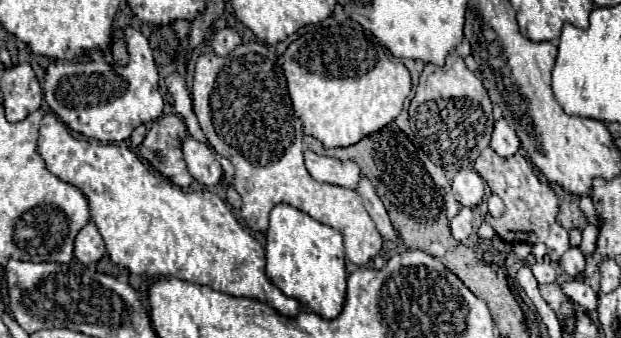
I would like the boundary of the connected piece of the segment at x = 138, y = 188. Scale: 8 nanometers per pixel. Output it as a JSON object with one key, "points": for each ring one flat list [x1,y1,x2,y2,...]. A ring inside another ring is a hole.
{"points":[[52,137,38,139,38,153,44,157,48,169,66,183,76,185,90,203,92,221,104,237,110,259,126,267,132,275,152,275,152,277,178,277,190,283,208,285,216,291,234,297,248,297,262,303,268,303,280,315,294,319,294,299,286,297,278,287,270,283,264,273,264,247,236,221,228,203,224,203,216,193,194,191,184,193,180,187,154,175,144,167,134,151,120,145,98,143,98,141,54,141]]}

